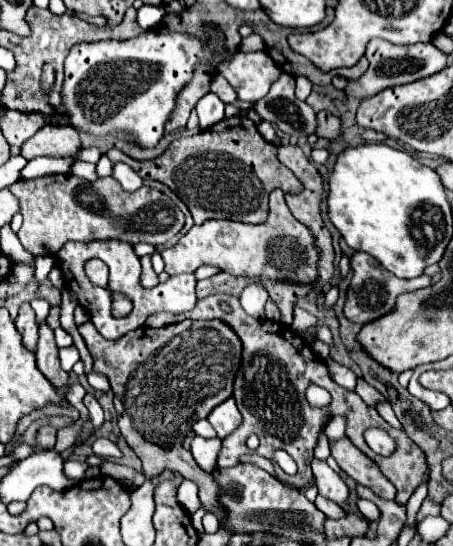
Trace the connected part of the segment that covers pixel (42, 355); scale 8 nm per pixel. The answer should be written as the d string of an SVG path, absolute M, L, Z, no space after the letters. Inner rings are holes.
M46 321L40 323L40 339L38 339L34 355L36 355L38 369L54 387L62 387L68 383L68 373L62 371L60 361L58 361L58 347L54 341L54 331L46 325Z

